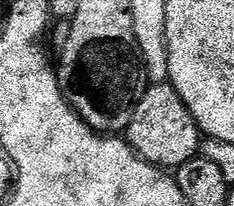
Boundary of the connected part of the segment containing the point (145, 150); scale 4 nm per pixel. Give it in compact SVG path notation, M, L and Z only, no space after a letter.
M170 82L149 83L134 110L134 118L130 118L126 139L147 164L155 164L161 170L182 167L193 160L202 148L202 133L194 114L190 114L186 102L182 102L178 90Z

